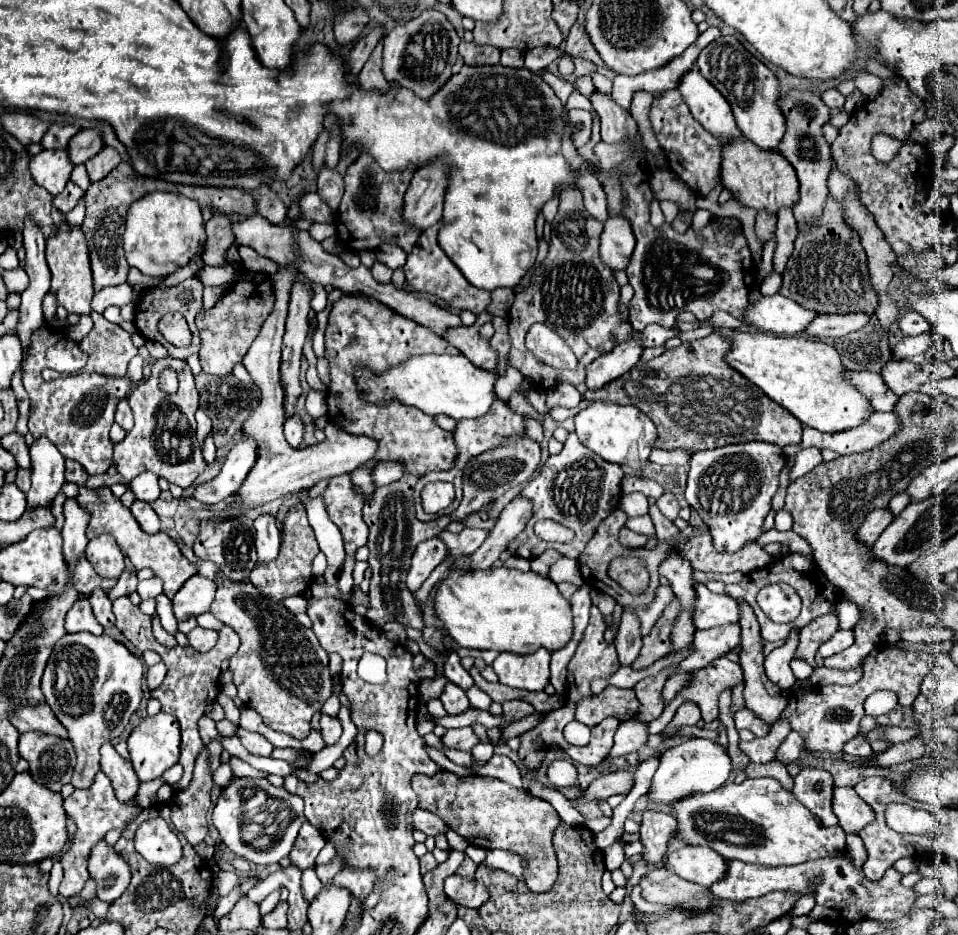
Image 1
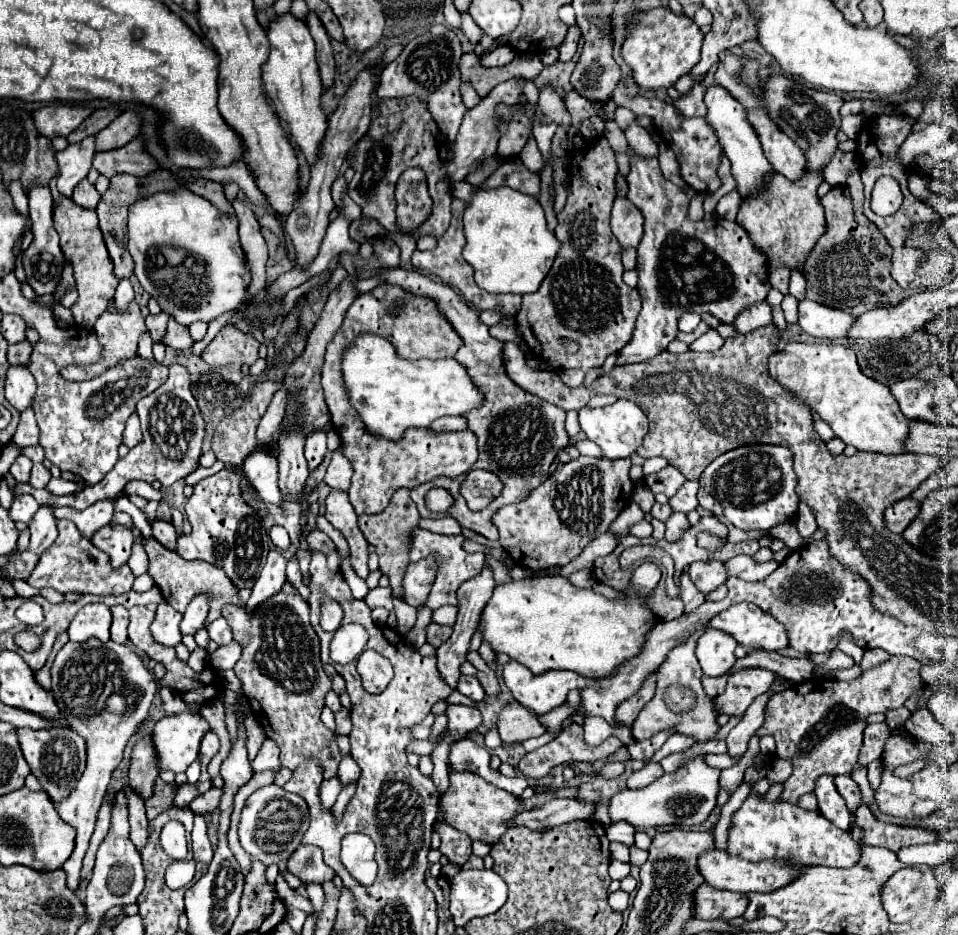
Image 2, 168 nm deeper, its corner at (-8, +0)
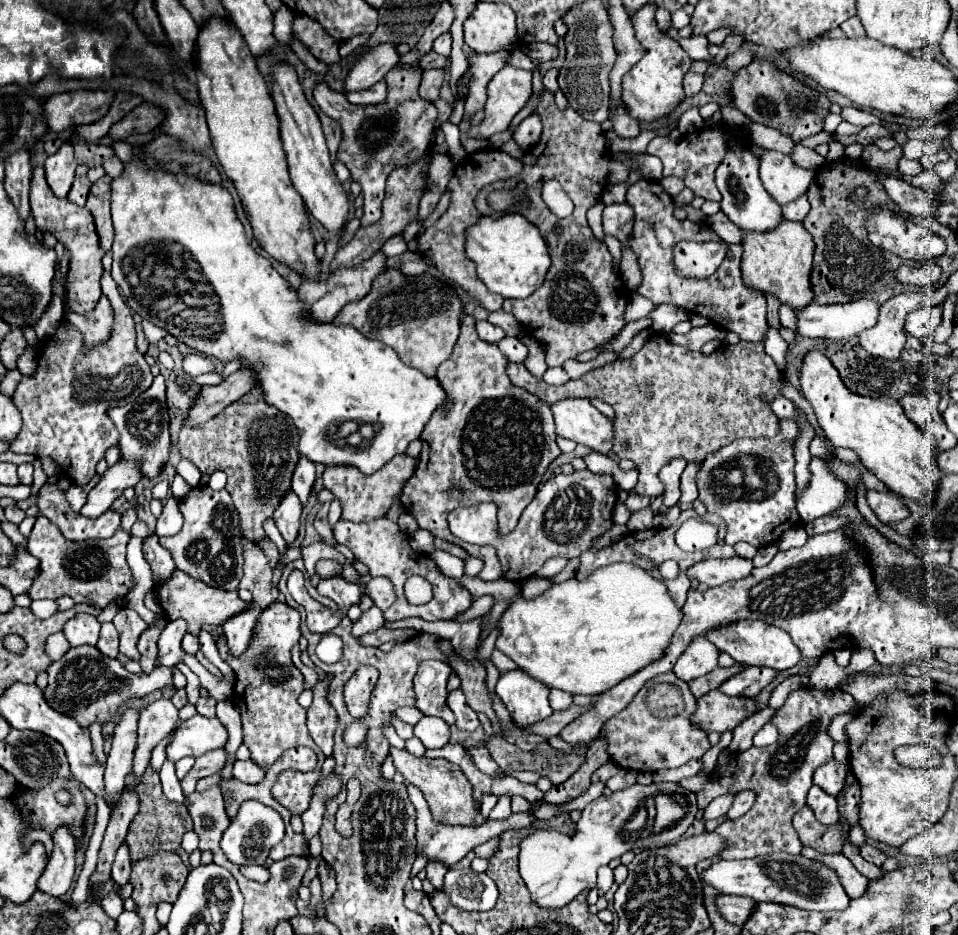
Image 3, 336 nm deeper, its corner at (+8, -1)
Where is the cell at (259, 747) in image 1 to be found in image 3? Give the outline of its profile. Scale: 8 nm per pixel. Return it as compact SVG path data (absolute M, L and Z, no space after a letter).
M236 760L234 762L234 778L248 784L258 784L264 778L264 768L258 766L254 760Z

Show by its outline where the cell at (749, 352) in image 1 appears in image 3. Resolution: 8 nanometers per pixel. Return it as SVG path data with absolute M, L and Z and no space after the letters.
M818 350L802 358L798 376L802 394L812 404L820 428L834 446L854 450L860 462L896 494L908 496L922 506L932 504L932 488L942 476L936 460L932 460L936 442L914 428L894 398L870 398L848 390L834 364Z

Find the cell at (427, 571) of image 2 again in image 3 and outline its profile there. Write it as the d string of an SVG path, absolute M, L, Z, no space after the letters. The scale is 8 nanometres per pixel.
M380 576L380 578L372 578L366 586L366 594L374 600L374 604L384 612L386 608L390 608L396 602L396 592L394 586L388 578Z

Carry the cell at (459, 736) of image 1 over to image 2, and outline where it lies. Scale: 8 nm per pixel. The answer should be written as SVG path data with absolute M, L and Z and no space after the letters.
M516 701L501 710L496 725L504 743L524 743L526 739L546 733L546 727L538 721L538 717Z

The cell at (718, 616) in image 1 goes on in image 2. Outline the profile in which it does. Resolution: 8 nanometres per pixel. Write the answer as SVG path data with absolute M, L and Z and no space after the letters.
M736 603L728 607L710 621L710 627L732 635L738 645L752 651L782 651L790 647L786 627L752 603Z

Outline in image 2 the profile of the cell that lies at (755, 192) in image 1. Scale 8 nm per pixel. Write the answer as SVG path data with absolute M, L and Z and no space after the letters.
M810 171L800 181L788 181L776 173L764 193L742 201L736 221L748 231L752 243L756 243L760 251L764 251L764 257L770 263L776 263L776 267L798 269L802 273L802 265L812 253L812 247L816 245L820 235L824 235L824 209L816 195L816 189L822 181L822 171Z

